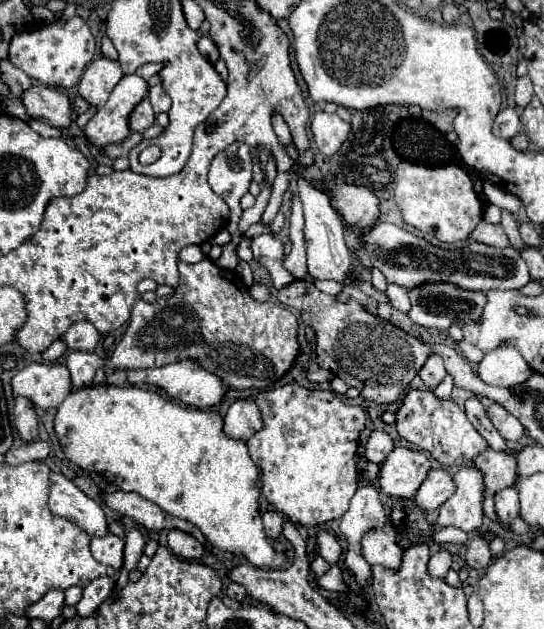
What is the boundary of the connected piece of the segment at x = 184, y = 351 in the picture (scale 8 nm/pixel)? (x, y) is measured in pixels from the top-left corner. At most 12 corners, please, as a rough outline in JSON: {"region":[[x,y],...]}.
{"region":[[179,261],[107,361],[71,351],[73,389],[103,365],[181,359],[229,387],[273,387],[299,355],[297,319],[241,275]]}

